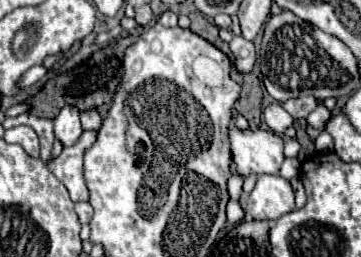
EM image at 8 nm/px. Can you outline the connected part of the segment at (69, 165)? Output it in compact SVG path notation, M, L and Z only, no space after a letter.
M83 132L81 140L73 148L63 148L61 156L49 162L49 170L65 184L73 202L89 200L89 190L83 178L81 156L85 154L85 148L93 144L95 138L97 138L97 132Z

